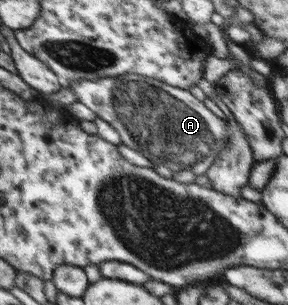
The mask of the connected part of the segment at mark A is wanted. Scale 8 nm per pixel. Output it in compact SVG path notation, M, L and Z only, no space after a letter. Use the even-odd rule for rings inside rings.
M131 73L98 80L70 81L64 85L74 92L79 102L94 111L98 118L111 124L118 131L125 146L140 152L155 166L164 165L172 172L188 170L197 176L206 175L226 147L229 138L227 122L214 115L204 103L194 98L189 90L181 90L160 80Z

